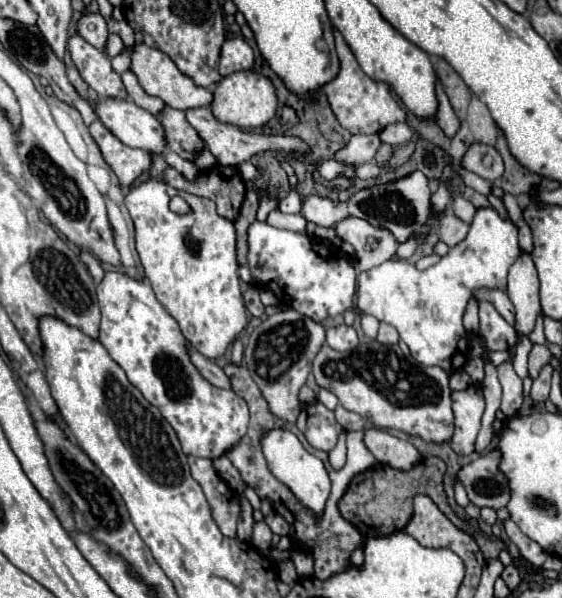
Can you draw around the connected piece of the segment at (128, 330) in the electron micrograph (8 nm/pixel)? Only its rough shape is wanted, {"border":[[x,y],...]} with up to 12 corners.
{"border":[[105,273],[99,341],[175,429],[217,459],[247,403],[211,385],[147,281]]}

